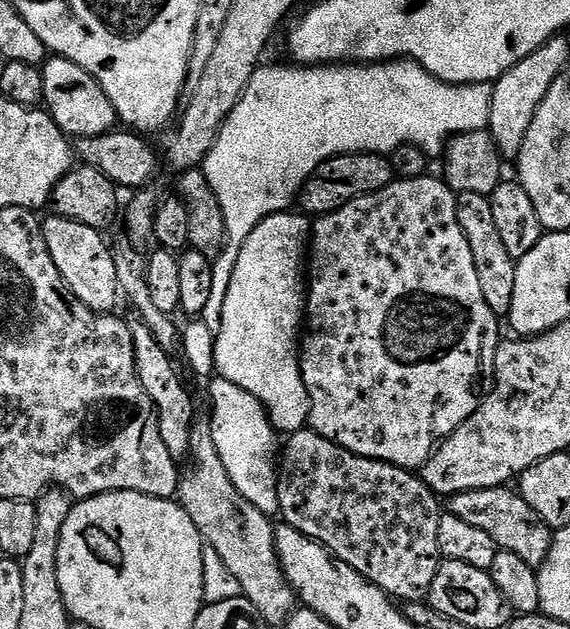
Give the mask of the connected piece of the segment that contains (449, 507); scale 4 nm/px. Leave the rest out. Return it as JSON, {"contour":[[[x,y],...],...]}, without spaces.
{"contour":[[[510,487],[459,492],[446,501],[445,508],[450,515],[461,518],[461,522],[469,522],[469,526],[485,530],[485,534],[493,538],[500,550],[517,554],[517,558],[529,562],[529,566],[536,570],[542,566],[549,554],[553,530],[537,515],[533,506],[529,506],[529,502],[525,502],[518,491]]]}

